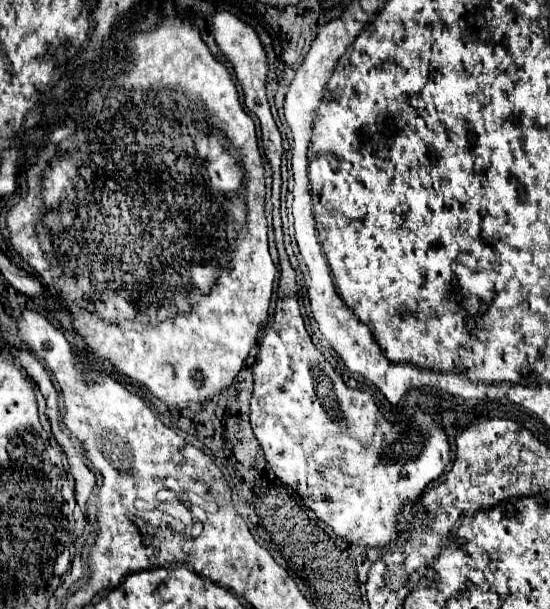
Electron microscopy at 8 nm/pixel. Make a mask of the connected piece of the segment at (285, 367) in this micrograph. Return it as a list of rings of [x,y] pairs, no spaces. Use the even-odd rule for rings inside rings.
[[[272,187],[272,225],[276,235],[276,249],[280,255],[280,281],[276,291],[276,313],[274,323],[266,329],[258,361],[252,365],[254,371],[254,395],[250,399],[250,423],[254,435],[264,449],[266,461],[278,475],[278,479],[292,487],[304,503],[322,519],[326,525],[334,529],[338,537],[348,543],[382,547],[398,539],[396,515],[406,501],[416,501],[418,495],[426,489],[426,485],[438,479],[446,465],[450,463],[450,447],[446,434],[442,431],[441,418],[425,413],[417,408],[414,413],[414,435],[412,429],[402,435],[396,431],[400,425],[392,425],[378,411],[370,393],[348,387],[342,377],[326,363],[324,355],[312,343],[300,307],[298,307],[298,289],[296,289],[296,273],[288,261],[282,241],[282,225],[280,225],[280,187]]]

